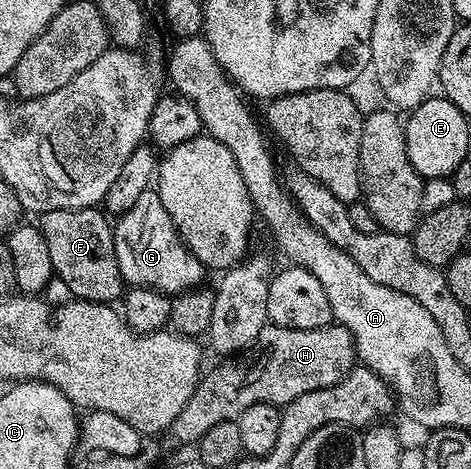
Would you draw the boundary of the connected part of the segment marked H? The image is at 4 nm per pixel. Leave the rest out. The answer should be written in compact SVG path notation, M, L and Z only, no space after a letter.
M267 325L259 333L255 344L256 350L261 350L247 363L229 363L233 361L221 361L221 364L213 372L206 374L198 382L195 393L187 405L183 405L183 413L175 417L175 421L167 432L177 443L189 443L195 445L214 425L219 421L233 420L233 385L241 389L247 385L251 373L259 371L265 363L265 375L275 369L275 375L279 371L281 381L275 381L275 395L273 404L284 408L286 403L295 401L295 397L303 397L303 393L315 393L315 389L327 389L331 385L341 382L346 373L358 362L355 341L346 327L330 325L319 329L287 329Z

